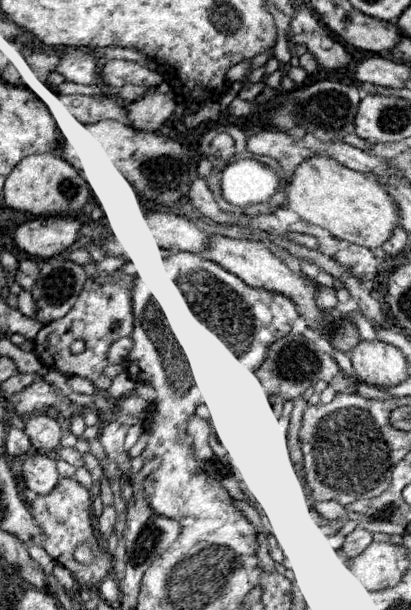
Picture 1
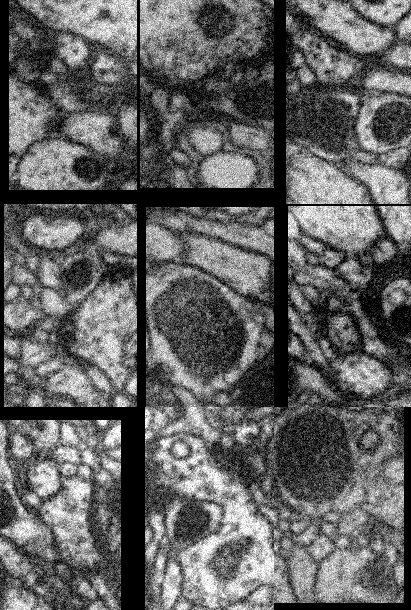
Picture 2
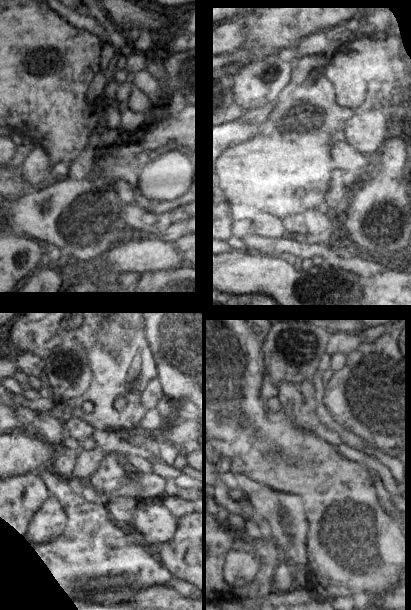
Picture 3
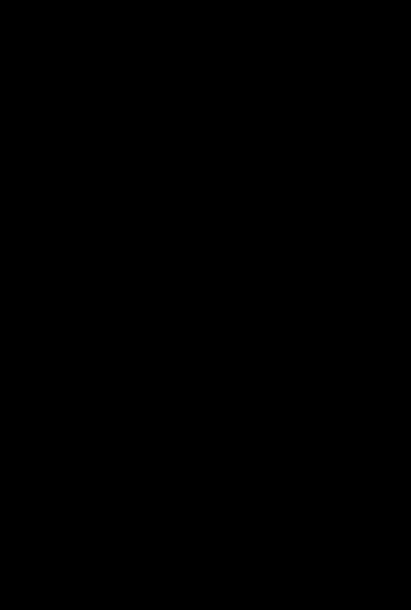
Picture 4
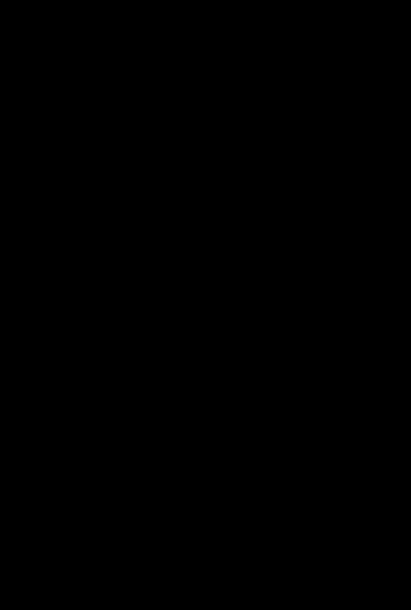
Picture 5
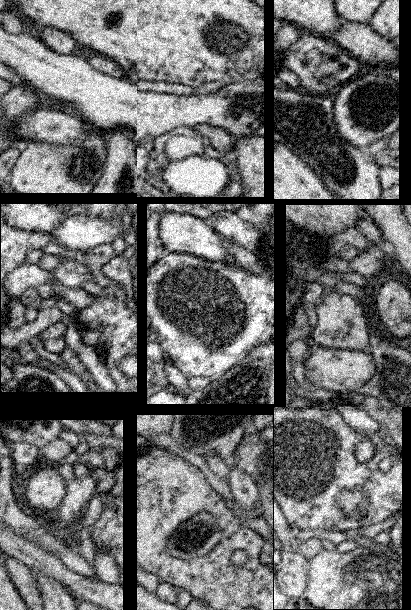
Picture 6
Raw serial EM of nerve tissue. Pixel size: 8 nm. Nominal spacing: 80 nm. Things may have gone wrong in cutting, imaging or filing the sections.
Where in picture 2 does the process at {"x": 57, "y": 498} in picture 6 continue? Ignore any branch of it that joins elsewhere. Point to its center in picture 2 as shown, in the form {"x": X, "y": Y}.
{"x": 45, "y": 480}

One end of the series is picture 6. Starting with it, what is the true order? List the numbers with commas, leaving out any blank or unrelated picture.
6, 2, 1, 3

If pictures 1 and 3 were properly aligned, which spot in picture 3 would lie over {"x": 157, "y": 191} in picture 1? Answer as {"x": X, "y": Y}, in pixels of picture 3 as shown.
{"x": 84, "y": 237}

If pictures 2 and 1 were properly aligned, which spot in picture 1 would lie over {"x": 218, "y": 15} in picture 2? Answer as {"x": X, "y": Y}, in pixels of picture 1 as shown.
{"x": 237, "y": 18}

